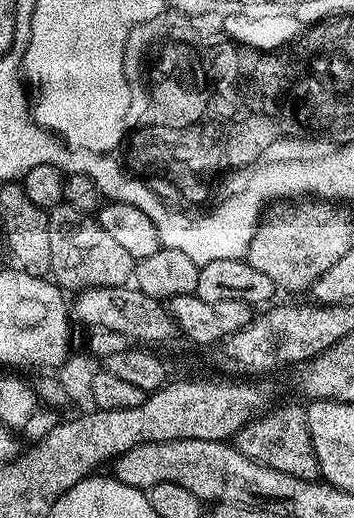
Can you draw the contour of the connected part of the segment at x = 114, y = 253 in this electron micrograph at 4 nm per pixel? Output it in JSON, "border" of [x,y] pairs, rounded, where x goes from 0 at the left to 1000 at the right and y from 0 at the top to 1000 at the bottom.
{"border":[[[181,394],[136,407],[144,440],[147,542],[175,562],[226,564],[294,552],[347,552],[373,539],[381,502],[314,454],[291,448],[271,419]]]}

